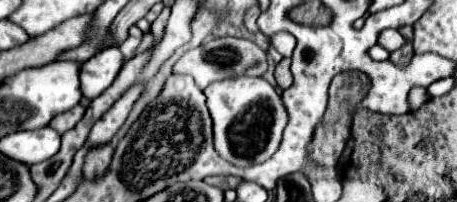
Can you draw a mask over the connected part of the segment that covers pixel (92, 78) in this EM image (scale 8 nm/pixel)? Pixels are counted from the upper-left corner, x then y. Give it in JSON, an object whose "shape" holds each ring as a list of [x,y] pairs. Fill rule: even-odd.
{"shape":[[[118,47],[102,49],[100,53],[84,61],[80,67],[80,81],[82,81],[84,97],[94,99],[102,95],[112,85],[122,65],[124,65],[124,55],[120,53]]]}

